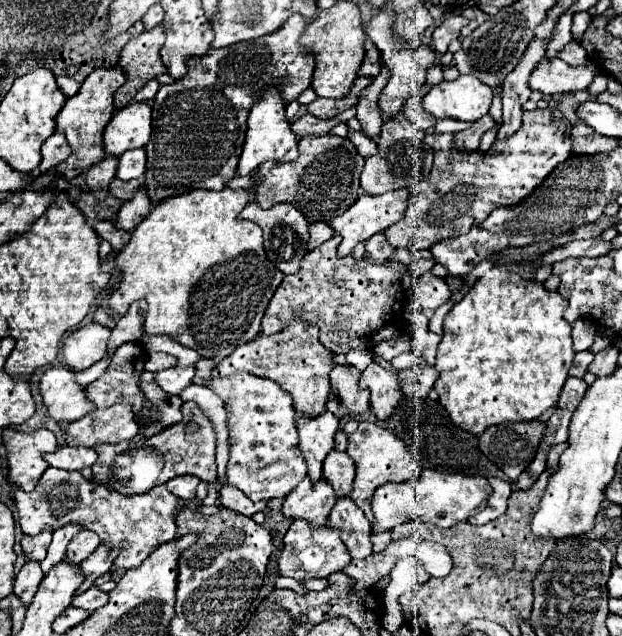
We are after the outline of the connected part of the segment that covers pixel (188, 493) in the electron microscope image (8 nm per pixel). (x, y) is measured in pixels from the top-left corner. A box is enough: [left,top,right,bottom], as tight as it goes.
[167,476,199,500]

